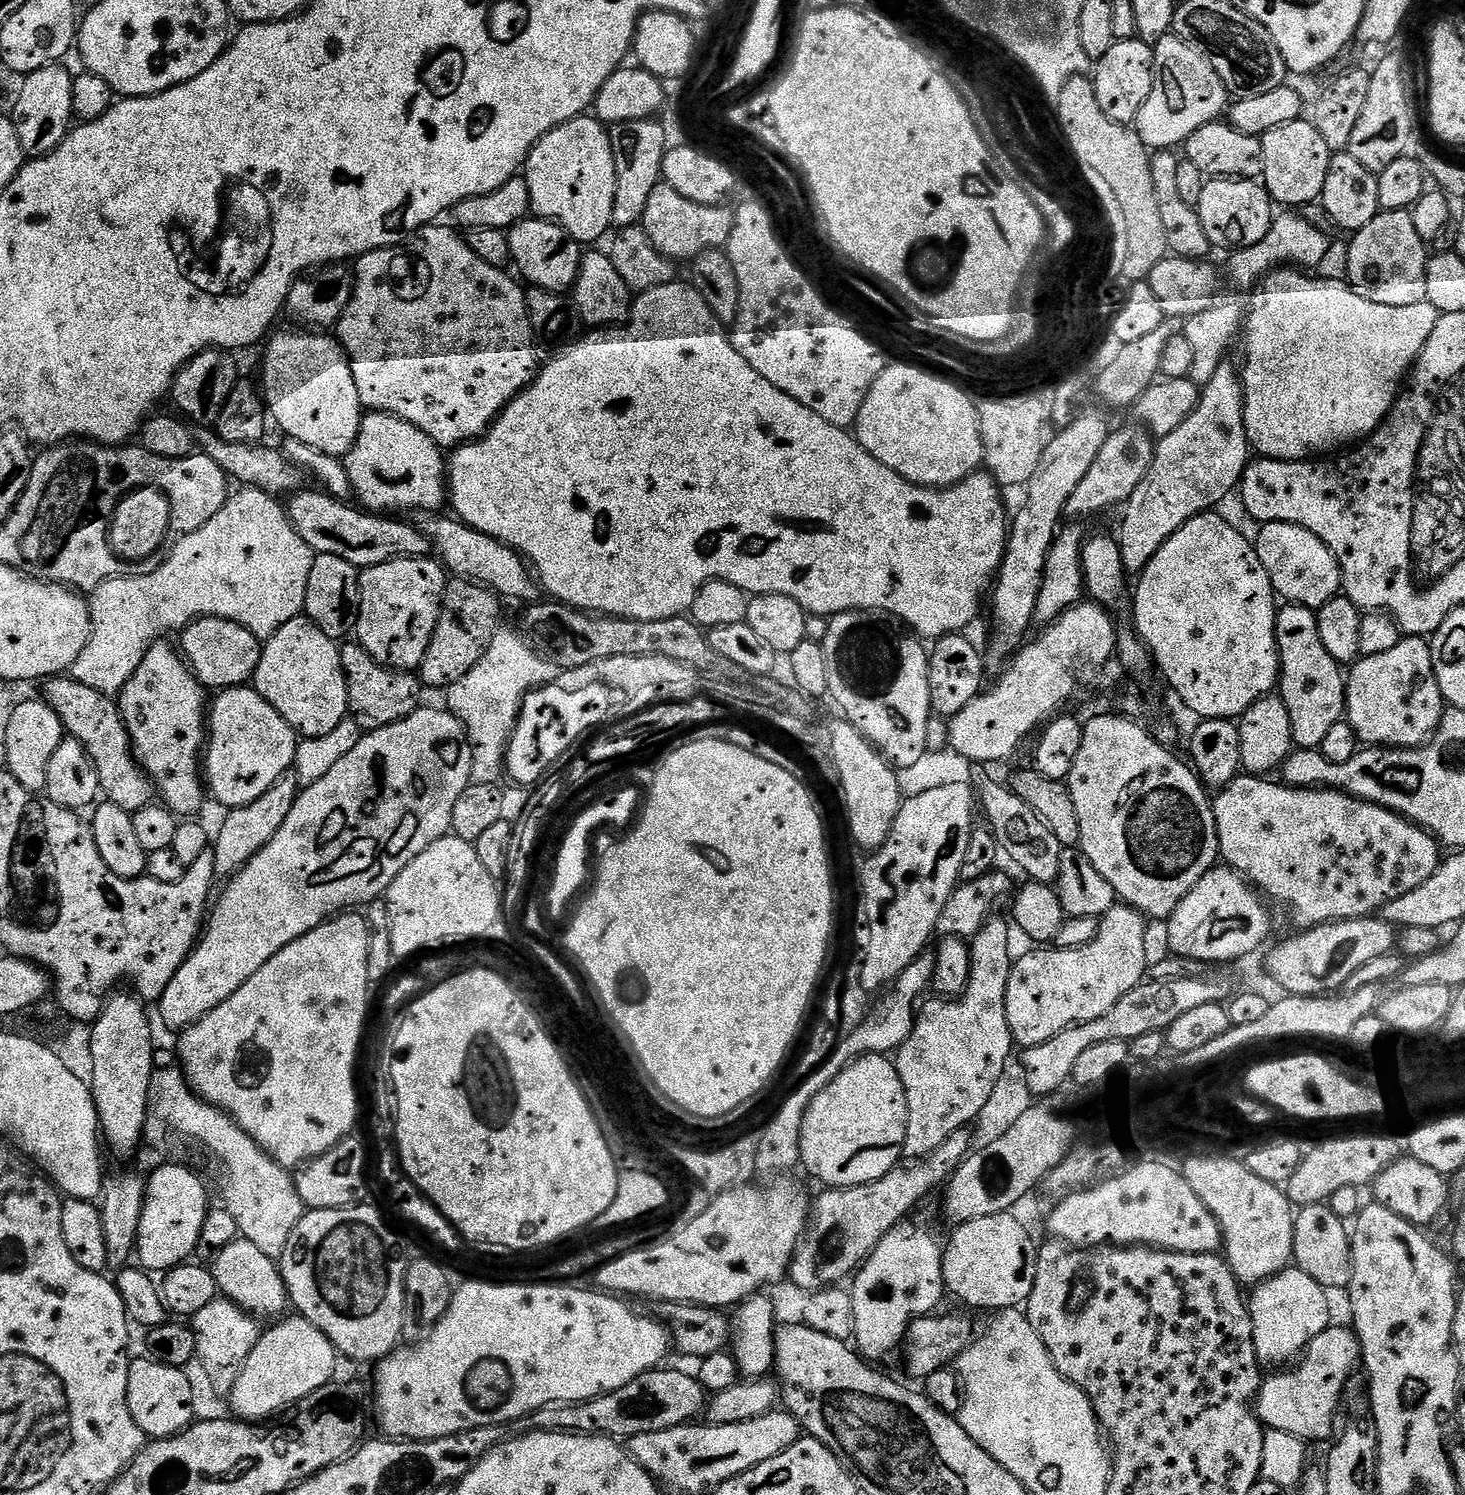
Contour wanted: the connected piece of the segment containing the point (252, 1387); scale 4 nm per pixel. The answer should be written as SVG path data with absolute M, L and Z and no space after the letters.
M299 1314L290 1316L273 1323L276 1325L269 1332L261 1331L260 1340L250 1350L250 1358L246 1358L230 1393L233 1417L245 1422L267 1421L314 1390L333 1383L338 1361L336 1347L314 1322Z

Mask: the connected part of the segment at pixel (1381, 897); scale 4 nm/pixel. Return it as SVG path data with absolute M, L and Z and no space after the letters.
M1241 774L1219 791L1217 800L1215 797L1211 801L1220 854L1227 867L1243 876L1269 901L1285 904L1293 922L1304 924L1300 926L1371 917L1383 904L1399 901L1415 888L1422 887L1442 863L1441 845L1436 845L1423 827L1401 816L1399 811L1380 804L1368 804L1346 792L1323 786L1294 788L1283 782L1271 784L1270 781Z

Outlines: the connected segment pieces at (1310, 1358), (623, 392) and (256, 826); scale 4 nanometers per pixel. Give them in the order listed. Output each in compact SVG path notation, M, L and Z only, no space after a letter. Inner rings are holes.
M1329 1326L1322 1330L1322 1334L1318 1334L1318 1338L1310 1341L1304 1349L1296 1362L1300 1364L1293 1363L1288 1366L1293 1368L1285 1367L1283 1370L1273 1371L1276 1372L1273 1376L1263 1377L1260 1393L1254 1401L1256 1415L1261 1424L1265 1429L1299 1436L1305 1442L1324 1440L1328 1435L1331 1437L1337 1427L1336 1411L1340 1408L1344 1387L1361 1360L1360 1340L1351 1327ZM1284 1370L1285 1372L1280 1372Z
M669 282L643 289L635 297L630 319L627 321L626 326L612 326L607 330L592 330L589 331L592 333L585 340L576 340L573 344L562 345L549 360L547 357L539 365L536 375L501 410L499 416L496 417L496 421L488 427L488 431L483 436L459 445L451 453L450 459L446 464L450 508L451 504L453 508L451 511L459 519L463 520L469 528L478 530L495 540L501 540L507 548L512 548L515 552L520 553L530 565L539 587L543 591L545 588L552 595L549 597L553 601L566 604L570 608L589 614L617 616L619 620L641 620L642 622L683 617L685 614L691 613L694 598L698 598L702 586L706 586L709 580L721 580L722 582L730 582L734 586L738 586L749 597L778 594L786 598L794 598L794 602L798 602L798 606L802 606L805 613L814 616L831 618L848 612L887 614L889 617L897 616L898 619L905 620L913 628L909 629L917 637L923 638L925 641L932 640L931 642L936 642L941 638L947 638L953 634L960 634L968 630L964 628L970 627L975 622L976 615L980 612L980 596L976 591L979 588L986 587L987 584L989 587L993 583L994 577L1000 571L1000 563L1004 561L1004 550L1008 546L1010 524L1006 516L1004 520L1004 500L1000 497L1002 495L1000 485L988 475L987 471L977 470L966 479L961 480L960 483L953 484L950 488L924 488L921 484L912 484L906 478L902 478L894 470L890 470L890 466L882 466L882 462L878 462L878 458L871 456L851 431L826 422L826 418L814 414L814 410L802 406L794 398L790 398L790 394L786 394L778 386L771 384L767 378L754 368L752 361L744 357L743 352L736 347L733 337L729 333L728 336L724 333L727 332L725 325L717 320L716 315L710 310L710 306L702 298L702 294L696 291L691 283L676 283Z
M289 774L282 777L270 790L266 790L266 794L262 794L262 798L258 798L258 802L250 802L250 806L231 809L225 815L228 817L221 822L216 836L214 832L214 843L210 848L214 854L217 877L235 876L260 850L268 845L270 838L274 838L274 834L278 834L278 830L282 830L282 822L286 822L286 817L290 815L297 795L298 781L295 775Z

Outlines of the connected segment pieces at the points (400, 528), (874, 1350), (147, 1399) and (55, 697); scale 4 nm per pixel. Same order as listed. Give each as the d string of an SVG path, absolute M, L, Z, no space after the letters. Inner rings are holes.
M300 490L287 501L286 511L289 522L298 530L300 537L311 546L313 553L334 554L334 558L346 558L357 570L363 570L370 566L382 566L391 560L423 560L432 552L432 544L427 540L415 523L407 524L407 519L393 518L388 514L373 514L367 510L361 510L351 503L337 500L323 490L308 492Z
M901 1222L896 1224L884 1237L882 1242L860 1265L851 1281L852 1322L855 1347L861 1356L869 1362L880 1362L892 1351L903 1345L909 1328L914 1320L921 1316L931 1316L937 1311L940 1299L946 1296L944 1287L944 1250L945 1245L924 1224Z
M143 1358L133 1359L128 1365L130 1386L128 1387L128 1405L134 1422L148 1438L176 1436L194 1423L192 1416L192 1384L188 1381L184 1368L171 1368L159 1364L157 1360Z
M64 674L49 679L43 688L43 702L58 716L65 733L77 740L92 760L103 799L131 813L149 807L154 800L152 782L132 757L132 743L124 726L119 703L113 697L90 690L90 686L82 686L82 682Z

